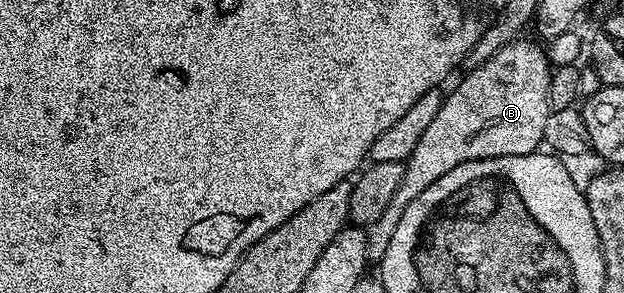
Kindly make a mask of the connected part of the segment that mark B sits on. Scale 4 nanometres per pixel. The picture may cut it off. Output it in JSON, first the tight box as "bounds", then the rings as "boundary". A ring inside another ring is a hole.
{"bounds":[366,38,552,265],"boundary":[[[527,38],[513,40],[512,43],[496,50],[488,62],[469,69],[466,77],[451,92],[445,93],[440,114],[424,130],[416,150],[404,161],[406,170],[392,202],[388,202],[384,214],[376,218],[366,228],[368,242],[368,261],[371,265],[381,265],[384,254],[388,254],[388,245],[392,243],[392,234],[404,218],[404,210],[436,178],[448,170],[456,170],[464,162],[487,160],[501,156],[527,156],[539,151],[544,138],[544,126],[550,113],[548,86],[552,65],[546,58],[543,45],[533,44]]]}

